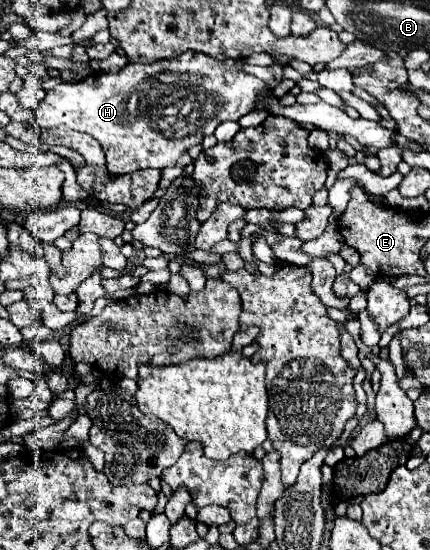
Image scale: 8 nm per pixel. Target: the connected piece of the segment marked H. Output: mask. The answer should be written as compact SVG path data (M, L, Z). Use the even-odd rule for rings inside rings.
M194 51L156 63L128 63L118 73L92 73L78 83L56 85L46 91L46 97L36 111L36 127L52 129L66 125L92 135L106 153L108 173L126 175L140 169L166 169L176 165L184 151L202 143L220 123L238 121L258 107L268 115L280 115L296 123L310 123L320 129L352 135L366 147L382 149L394 143L394 133L384 129L378 121L350 119L344 111L324 101L316 105L294 103L284 107L278 99L272 99L270 87L262 79L240 71L236 65L228 67L214 57ZM200 85L206 85L206 91Z

